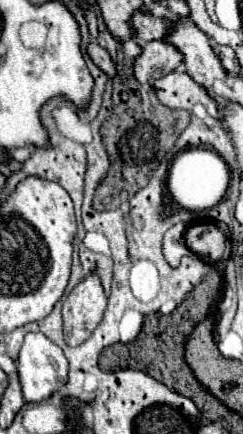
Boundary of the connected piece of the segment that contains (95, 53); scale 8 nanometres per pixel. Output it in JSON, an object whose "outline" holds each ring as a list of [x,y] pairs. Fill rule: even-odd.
{"outline":[[[92,40],[92,42],[88,44],[88,56],[90,56],[90,60],[92,60],[100,70],[104,70],[108,76],[114,76],[114,74],[116,74],[114,62],[112,62],[110,54],[108,54],[96,40]]]}

